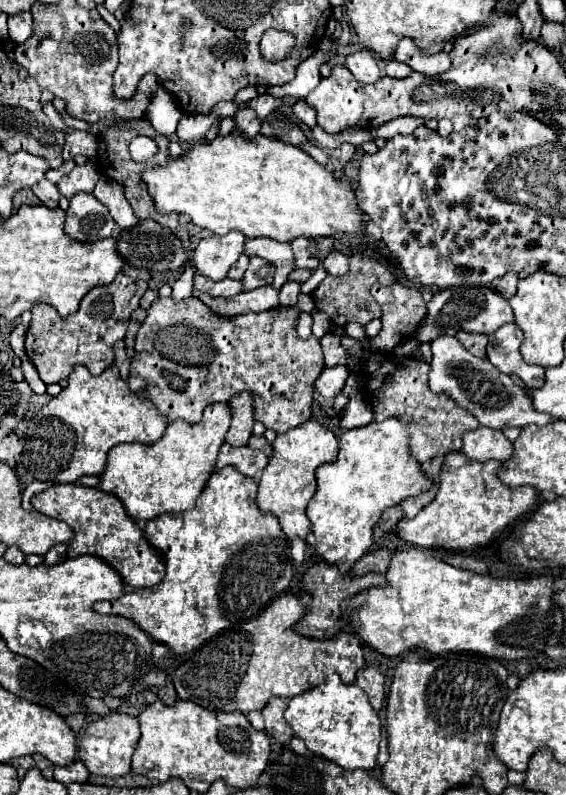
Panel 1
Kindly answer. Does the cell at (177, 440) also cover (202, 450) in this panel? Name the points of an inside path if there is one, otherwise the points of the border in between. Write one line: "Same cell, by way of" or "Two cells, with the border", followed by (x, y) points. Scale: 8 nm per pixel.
Same cell, by way of (190, 447)

